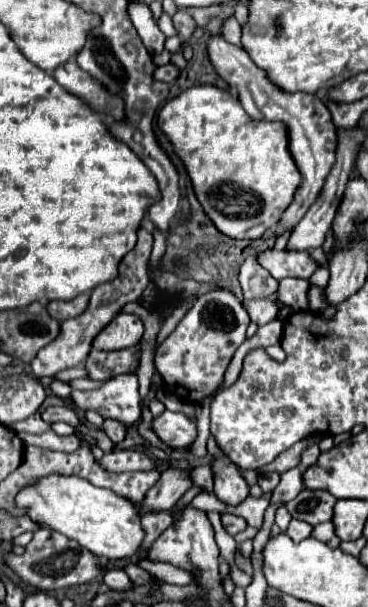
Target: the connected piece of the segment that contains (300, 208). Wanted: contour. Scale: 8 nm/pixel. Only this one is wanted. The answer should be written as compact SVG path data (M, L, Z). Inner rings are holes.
M215 34L207 42L207 54L215 68L215 72L229 84L235 86L239 92L239 102L245 108L245 112L255 120L281 120L287 128L287 142L289 142L289 154L299 166L301 184L295 190L291 206L283 212L283 218L279 222L279 230L295 228L295 222L303 218L303 214L309 210L309 206L315 202L315 196L323 188L323 178L329 174L331 166L335 164L335 124L331 120L331 114L327 106L311 94L279 94L271 82L263 76L263 72L251 62L247 54L235 44L229 44L221 34Z

